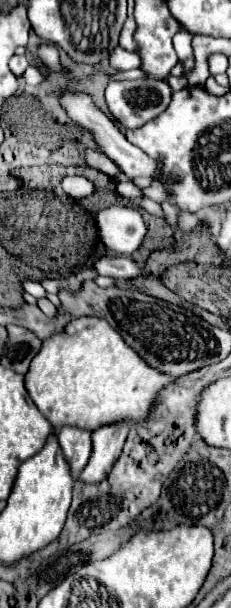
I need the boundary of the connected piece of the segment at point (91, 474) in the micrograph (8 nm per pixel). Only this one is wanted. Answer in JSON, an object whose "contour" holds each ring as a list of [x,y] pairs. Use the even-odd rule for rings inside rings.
{"contour":[[[116,421],[112,425],[104,425],[92,431],[92,455],[90,455],[86,469],[80,475],[82,481],[96,483],[96,481],[102,481],[110,473],[114,461],[122,453],[122,445],[126,441],[128,427],[130,425],[124,421],[122,423]]]}

